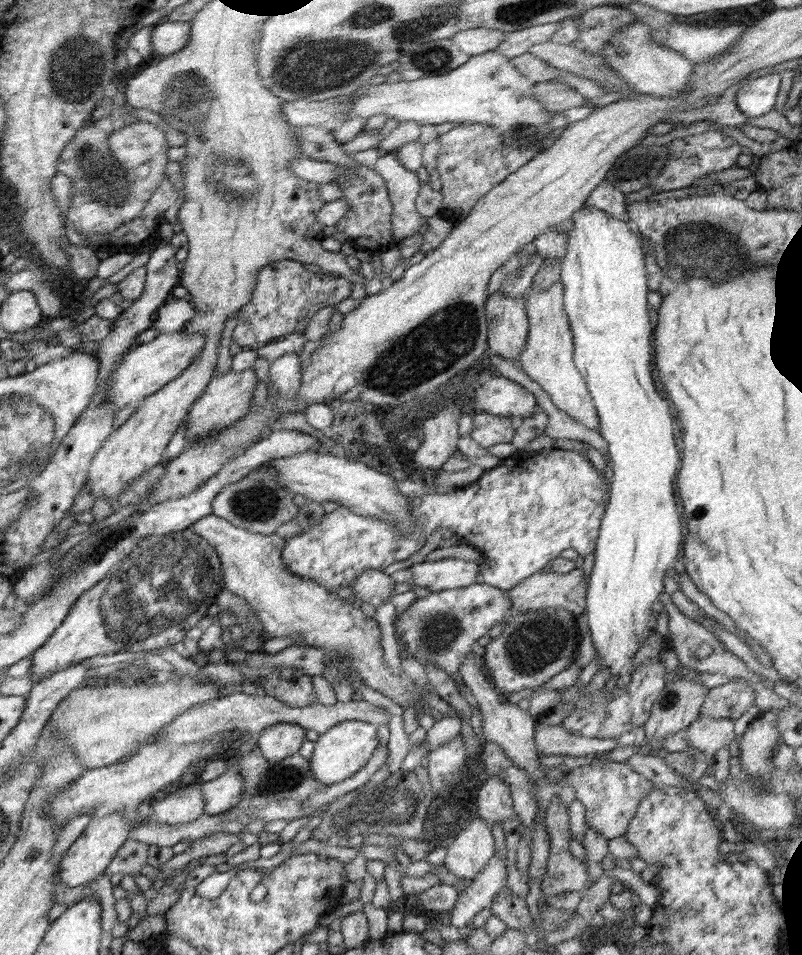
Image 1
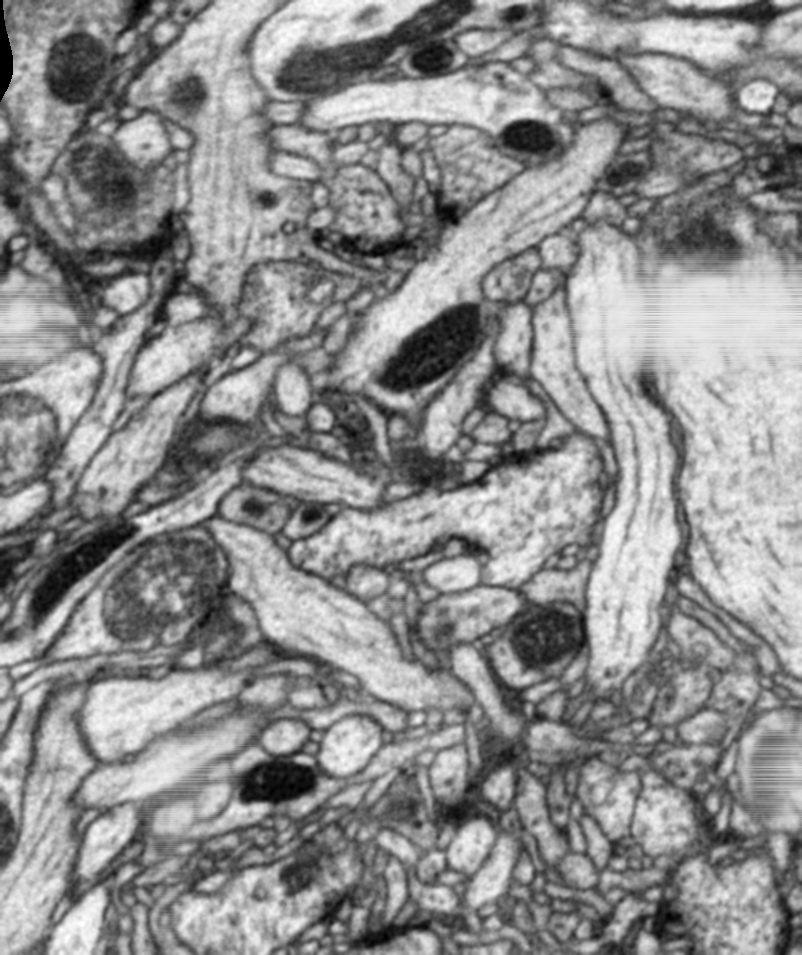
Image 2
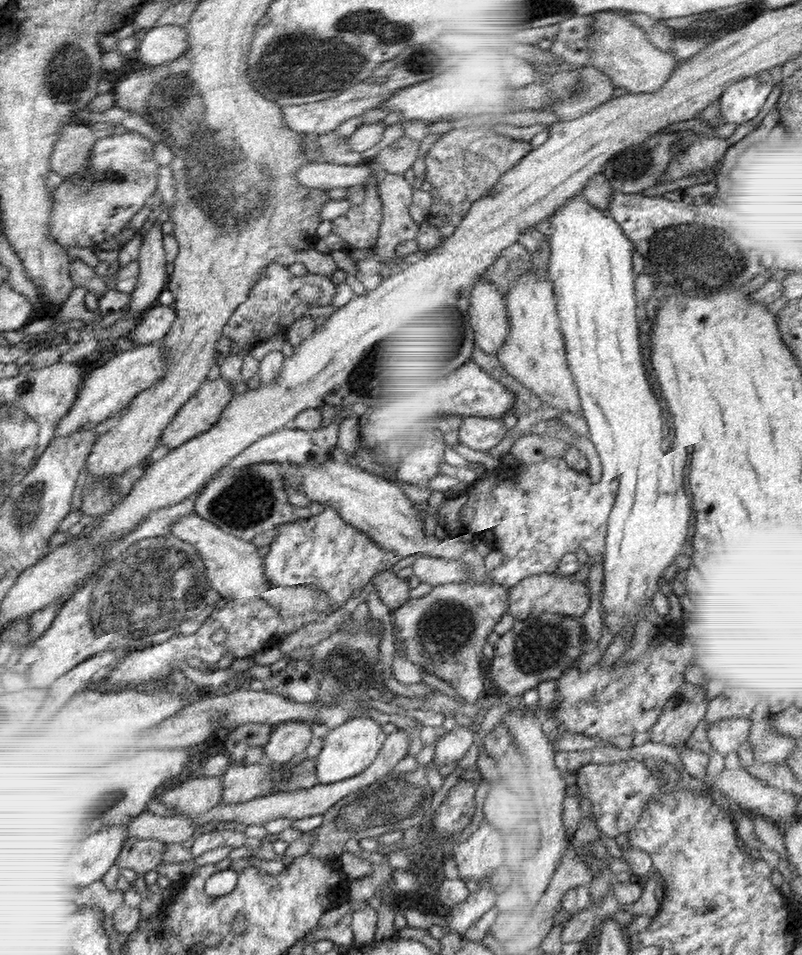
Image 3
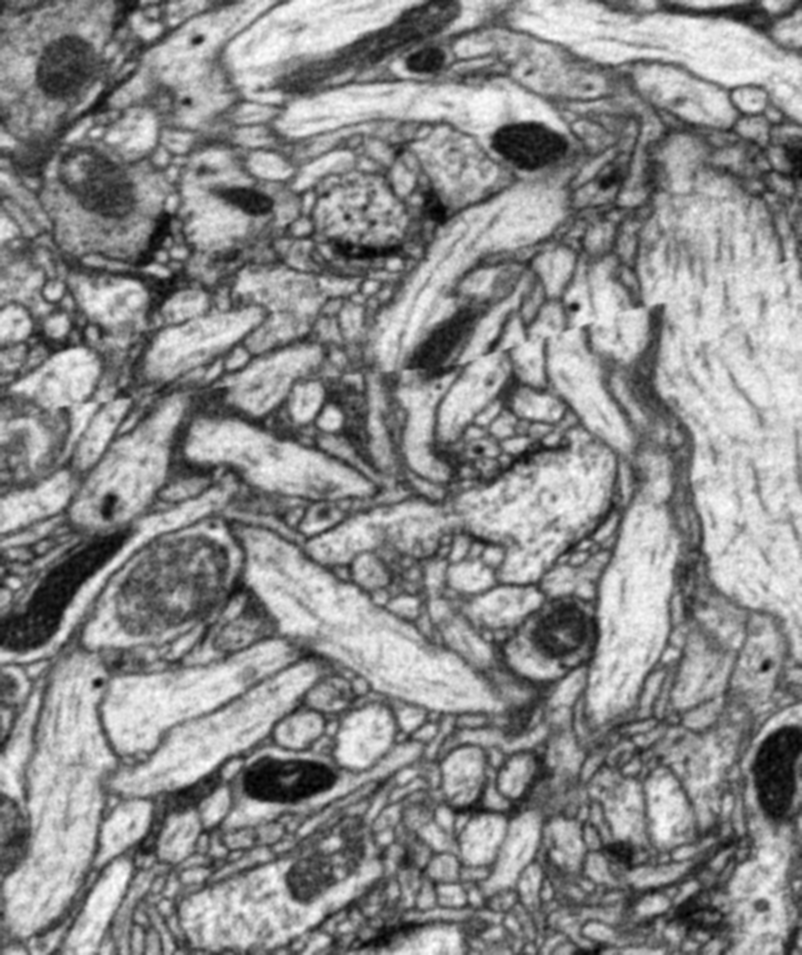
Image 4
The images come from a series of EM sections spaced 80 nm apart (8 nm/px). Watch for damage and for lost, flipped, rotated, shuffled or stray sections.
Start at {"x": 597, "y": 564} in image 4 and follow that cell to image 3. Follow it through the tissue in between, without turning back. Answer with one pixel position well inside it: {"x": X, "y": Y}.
{"x": 545, "y": 593}

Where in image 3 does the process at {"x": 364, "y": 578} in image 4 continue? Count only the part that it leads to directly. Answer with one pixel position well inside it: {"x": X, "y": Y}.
{"x": 392, "y": 590}

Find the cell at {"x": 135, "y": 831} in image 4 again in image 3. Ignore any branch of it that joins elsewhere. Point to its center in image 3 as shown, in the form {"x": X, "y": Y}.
{"x": 91, "y": 858}

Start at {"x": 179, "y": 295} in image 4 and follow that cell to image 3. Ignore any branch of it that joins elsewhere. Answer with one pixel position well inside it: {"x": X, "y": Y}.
{"x": 156, "y": 323}

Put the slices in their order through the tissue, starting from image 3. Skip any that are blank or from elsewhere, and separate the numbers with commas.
3, 1, 2, 4

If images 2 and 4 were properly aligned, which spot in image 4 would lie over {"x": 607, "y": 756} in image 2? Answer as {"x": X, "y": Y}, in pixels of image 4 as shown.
{"x": 616, "y": 754}

